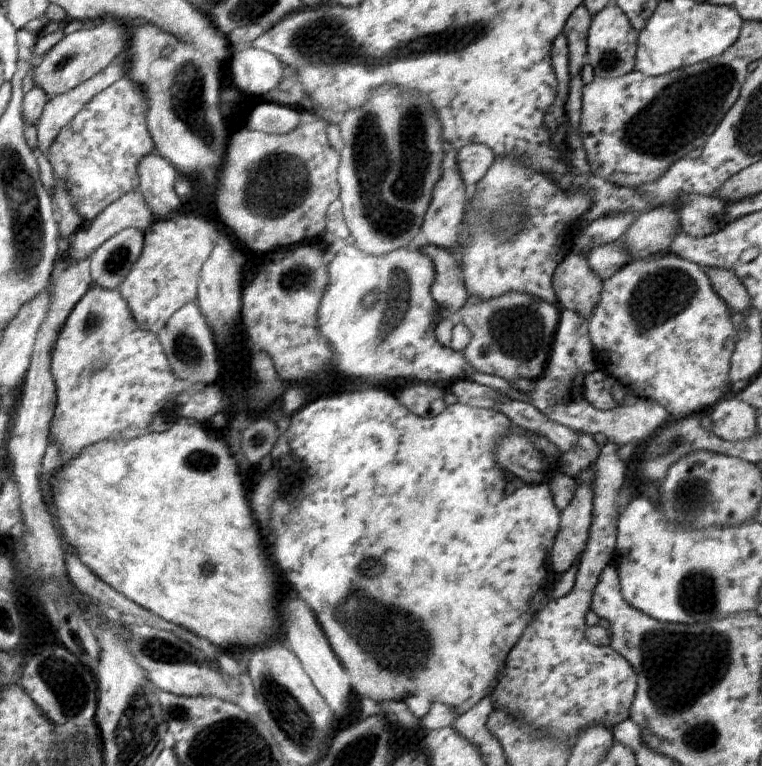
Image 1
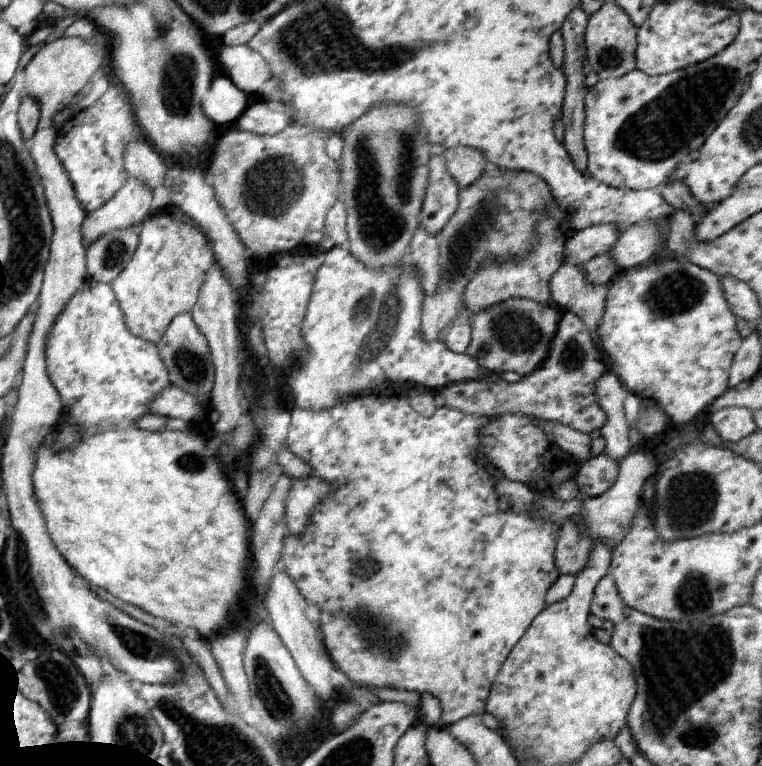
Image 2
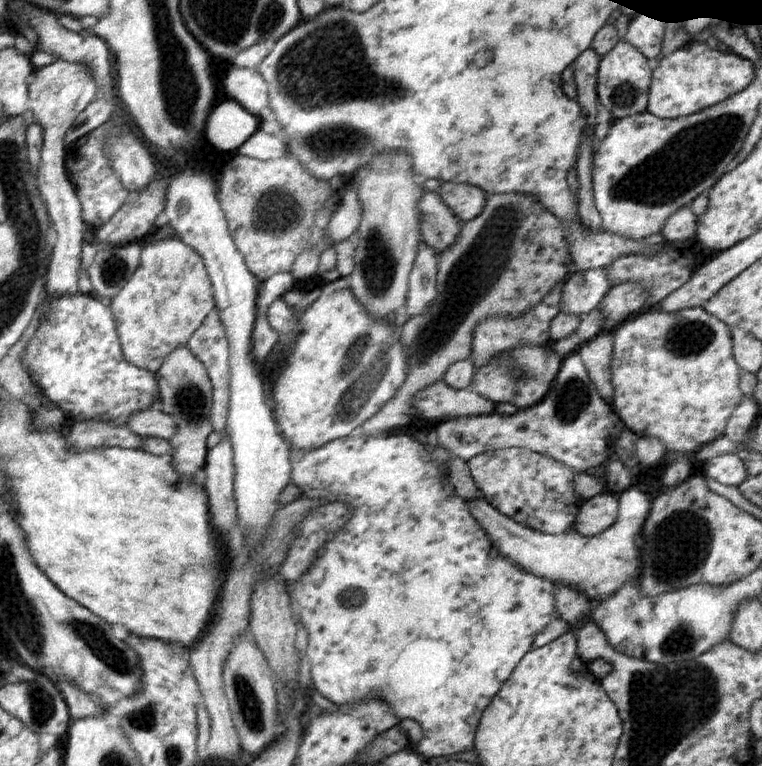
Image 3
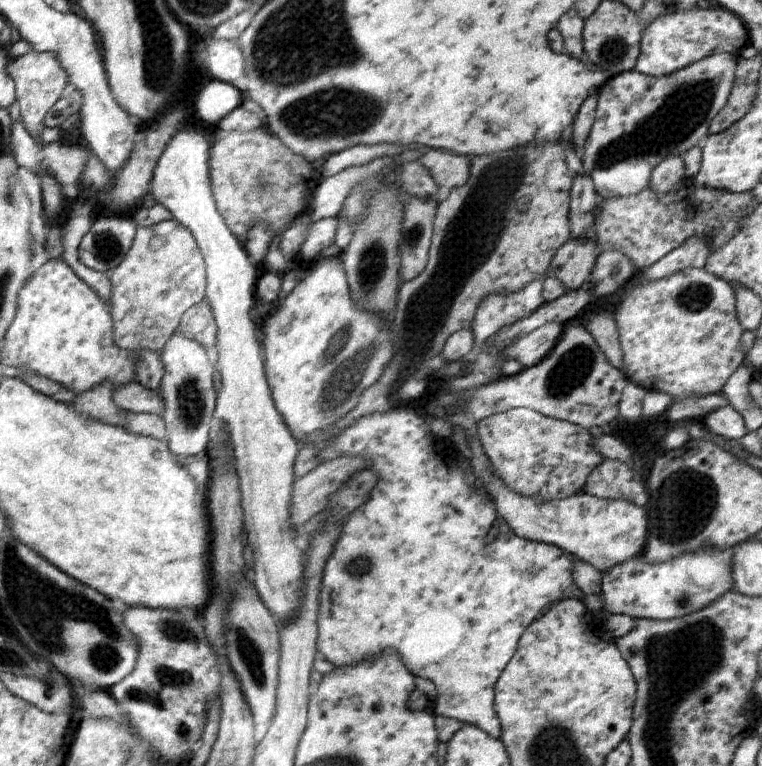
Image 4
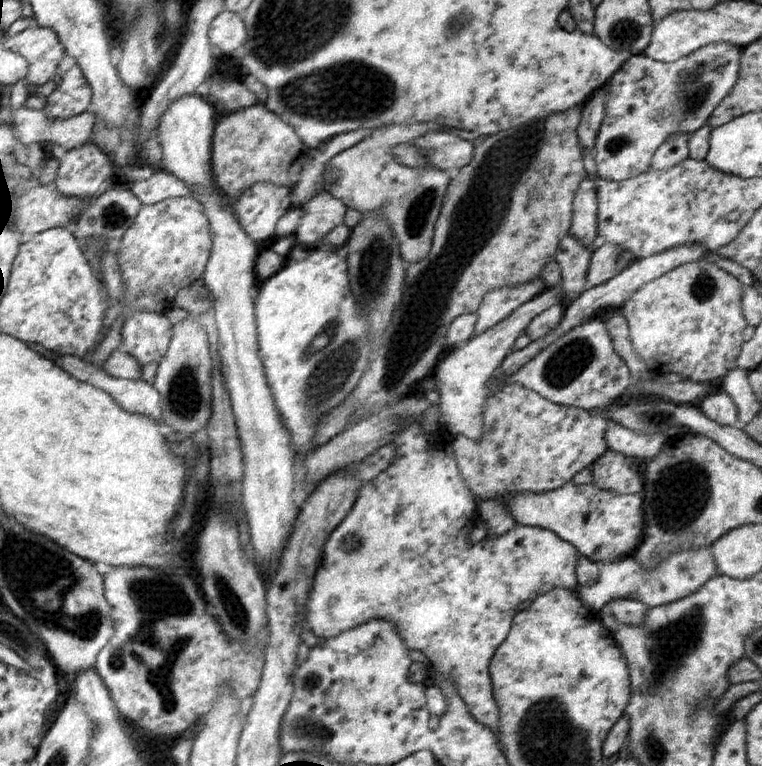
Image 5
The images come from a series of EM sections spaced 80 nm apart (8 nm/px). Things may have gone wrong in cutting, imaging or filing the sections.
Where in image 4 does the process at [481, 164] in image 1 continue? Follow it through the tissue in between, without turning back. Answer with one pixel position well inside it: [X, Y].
[453, 170]

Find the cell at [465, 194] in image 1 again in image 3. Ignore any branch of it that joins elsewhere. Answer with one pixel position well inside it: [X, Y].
[441, 226]

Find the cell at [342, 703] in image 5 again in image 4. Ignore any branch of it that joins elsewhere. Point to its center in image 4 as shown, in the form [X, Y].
[360, 714]

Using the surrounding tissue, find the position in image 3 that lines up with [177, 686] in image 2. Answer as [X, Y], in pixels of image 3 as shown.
[163, 708]

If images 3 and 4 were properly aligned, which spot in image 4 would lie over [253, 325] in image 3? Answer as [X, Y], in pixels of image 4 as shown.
[251, 299]

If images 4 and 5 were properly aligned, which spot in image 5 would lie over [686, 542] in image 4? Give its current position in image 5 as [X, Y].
[683, 529]

